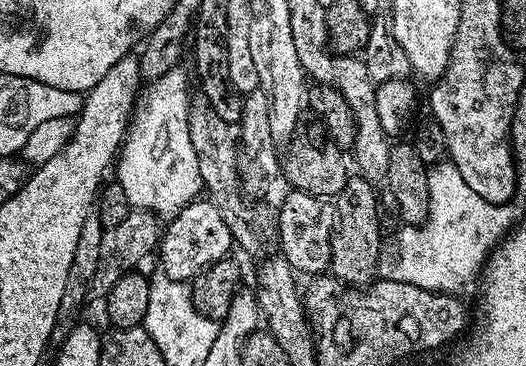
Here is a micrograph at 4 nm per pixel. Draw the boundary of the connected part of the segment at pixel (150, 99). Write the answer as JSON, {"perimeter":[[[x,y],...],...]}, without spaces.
{"perimeter":[[[177,65],[170,68],[166,73],[162,73],[162,77],[151,80],[150,86],[152,87],[148,91],[148,97],[144,101],[144,109],[135,114],[134,120],[131,122],[130,128],[127,130],[126,136],[123,139],[122,146],[118,151],[118,162],[115,164],[118,174],[118,181],[122,185],[122,189],[126,193],[129,204],[136,209],[147,209],[149,207],[152,211],[157,211],[160,215],[165,217],[171,217],[177,215],[179,211],[188,203],[193,202],[197,198],[196,194],[201,194],[204,182],[202,177],[198,173],[198,157],[194,153],[194,145],[190,141],[190,121],[188,120],[188,108],[190,106],[190,98],[188,99],[188,79],[190,83],[190,75],[183,71],[183,66]]]}

